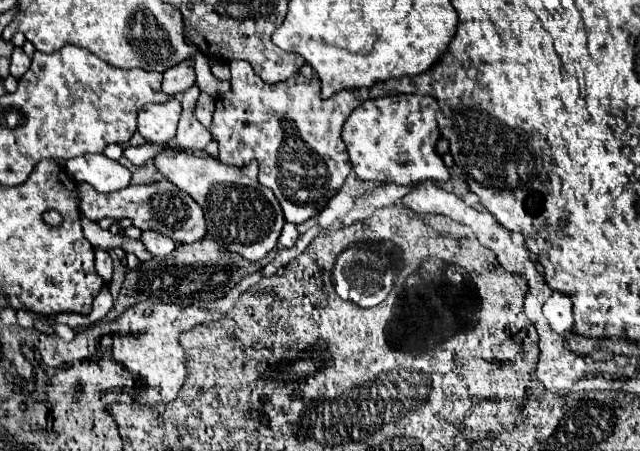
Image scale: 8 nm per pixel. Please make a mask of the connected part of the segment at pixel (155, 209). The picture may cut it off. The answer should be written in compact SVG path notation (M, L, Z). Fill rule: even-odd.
M167 179L151 183L151 185L129 185L113 193L97 193L89 183L79 183L77 197L79 197L79 209L85 213L87 219L95 223L105 218L119 221L123 217L129 217L135 227L143 231L149 229L149 231L163 233L175 239L177 243L193 243L205 237L203 209L185 191L179 191Z

